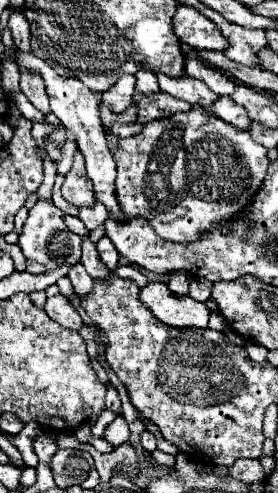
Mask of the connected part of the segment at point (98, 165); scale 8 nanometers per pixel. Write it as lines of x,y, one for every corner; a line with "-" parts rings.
18,53
18,63
26,69
34,69
42,75
44,83
46,83
46,91
50,95
50,109
52,113
60,119
60,123
70,129
74,135
76,135
76,141
78,141
78,149
80,153
84,155
86,159
86,175
88,179
92,181
94,185
94,197
108,209
108,215
110,219
116,219
118,223
126,219
126,215
122,213
118,201
116,201
116,163
112,159
112,153
108,149
108,143
106,143
106,131
104,131
104,125
100,121
100,95
98,93
92,93
88,87
84,87
80,81
76,79
66,79
66,77
60,77
52,67
48,67
44,61
40,61
36,55
32,53

